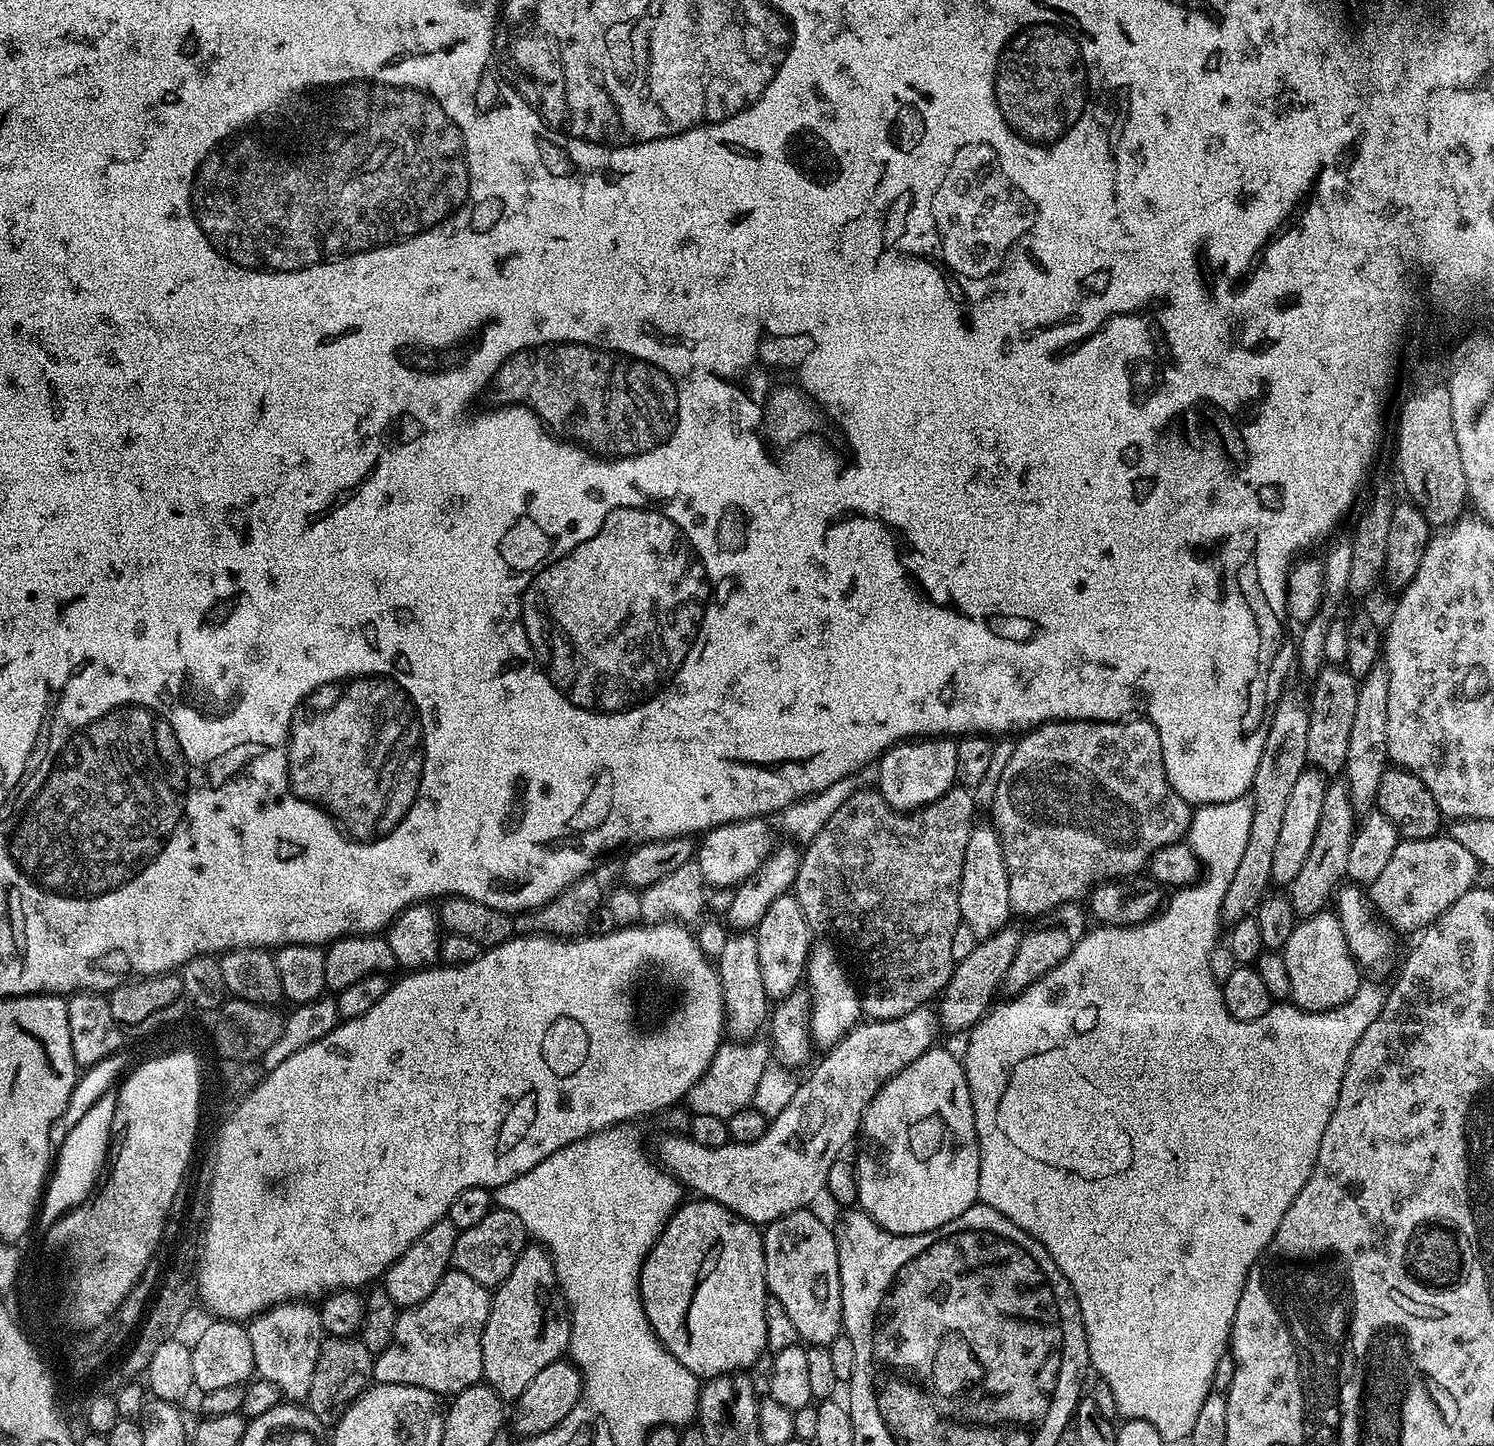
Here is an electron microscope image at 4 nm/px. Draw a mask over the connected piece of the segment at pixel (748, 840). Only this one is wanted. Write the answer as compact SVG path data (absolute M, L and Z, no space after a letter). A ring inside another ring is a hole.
M755 816L745 820L732 820L699 837L694 859L702 870L705 885L712 888L735 888L741 884L771 854L774 847L767 819Z

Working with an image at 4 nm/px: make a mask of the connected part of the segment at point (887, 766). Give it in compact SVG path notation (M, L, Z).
M912 738L893 744L878 760L878 791L882 798L898 812L912 812L949 792L956 784L956 745L952 738Z

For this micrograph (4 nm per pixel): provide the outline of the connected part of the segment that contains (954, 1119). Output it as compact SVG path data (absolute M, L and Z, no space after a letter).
M933 1046L927 1052L923 1052L914 1062L910 1062L898 1074L887 1080L885 1084L874 1094L872 1100L866 1106L864 1117L860 1123L858 1133L858 1145L860 1149L854 1157L855 1175L857 1184L857 1201L859 1207L874 1222L878 1222L880 1228L887 1232L893 1232L896 1236L917 1236L930 1230L938 1230L938 1226L946 1226L958 1214L972 1207L978 1200L978 1170L980 1169L980 1143L976 1137L976 1123L974 1122L974 1106L970 1098L970 1086L966 1082L964 1065L961 1057L952 1052L947 1052L941 1046Z

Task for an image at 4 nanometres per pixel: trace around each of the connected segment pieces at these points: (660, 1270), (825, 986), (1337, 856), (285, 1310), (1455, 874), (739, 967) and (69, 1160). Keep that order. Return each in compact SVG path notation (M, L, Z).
M692 1198L692 1201L681 1203L676 1213L668 1219L668 1225L662 1230L658 1242L650 1250L646 1262L640 1271L640 1297L642 1306L646 1310L646 1318L654 1330L654 1334L690 1370L697 1378L711 1378L714 1376L727 1376L739 1373L741 1370L748 1370L748 1367L759 1358L765 1355L768 1343L766 1342L766 1302L770 1293L768 1283L764 1277L764 1237L757 1225L751 1224L749 1220L743 1220L741 1216L733 1214L729 1208L723 1208L713 1200L703 1198Z
M816 942L808 950L806 991L812 998L812 1011L808 1014L808 1030L812 1033L812 1042L817 1049L833 1048L851 1028L861 1023L862 1016L857 1011L860 1007L857 987L854 980L848 977L847 970L840 965L835 950L828 944Z
M1340 778L1333 779L1325 790L1322 816L1318 821L1314 842L1310 845L1310 854L1306 854L1306 863L1302 865L1302 871L1298 878L1294 878L1286 892L1297 917L1313 916L1329 907L1334 891L1341 883L1339 880L1343 881L1347 877L1347 859L1358 825L1357 818L1358 813L1352 805L1352 795L1347 783Z
M308 1302L276 1304L247 1321L250 1350L254 1350L255 1375L278 1386L288 1402L307 1401L317 1365L320 1344L326 1333L320 1321L320 1309Z
M1447 834L1417 840L1401 839L1394 854L1367 889L1366 895L1379 919L1397 933L1419 933L1436 921L1462 894L1477 883L1476 859L1460 843Z
M729 935L716 965L724 995L727 1035L740 1042L748 1041L760 1032L759 1028L763 1024L765 1027L770 1016L770 998L766 994L766 986L762 986L762 970L758 967L758 942L755 935Z
M115 1087L108 1088L68 1132L64 1142L57 1147L37 1213L37 1223L39 1225L41 1223L43 1229L51 1228L54 1222L81 1204L95 1189L110 1152L114 1112L117 1110L117 1094L118 1090Z

